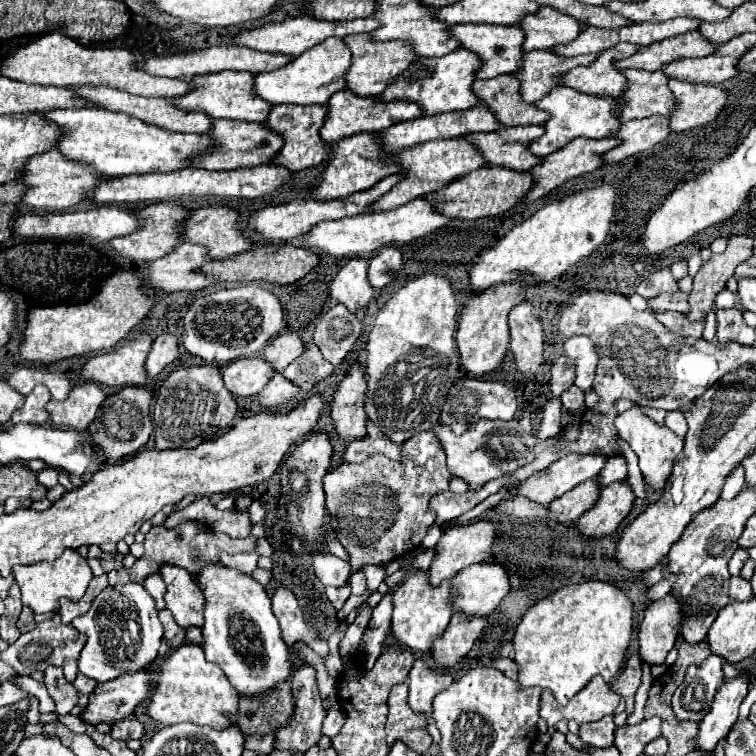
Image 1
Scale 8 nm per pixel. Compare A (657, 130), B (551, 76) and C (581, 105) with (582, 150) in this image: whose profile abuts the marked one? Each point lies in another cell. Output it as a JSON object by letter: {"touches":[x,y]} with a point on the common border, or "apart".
{"A":{"touches":[612,148]},"B":"apart","C":{"touches":[575,138]}}

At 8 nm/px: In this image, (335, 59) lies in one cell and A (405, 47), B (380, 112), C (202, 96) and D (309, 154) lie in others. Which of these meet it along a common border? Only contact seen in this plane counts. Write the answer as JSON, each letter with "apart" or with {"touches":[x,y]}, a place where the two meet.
{"A":{"touches":[350,63]},"B":{"touches":[336,92]},"C":{"touches":[258,94]},"D":{"touches":[300,104]}}

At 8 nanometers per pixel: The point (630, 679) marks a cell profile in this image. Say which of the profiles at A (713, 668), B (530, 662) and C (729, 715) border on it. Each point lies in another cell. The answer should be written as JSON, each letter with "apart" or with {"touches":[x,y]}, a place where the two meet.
{"A":"apart","B":{"touches":[621,668]},"C":"apart"}

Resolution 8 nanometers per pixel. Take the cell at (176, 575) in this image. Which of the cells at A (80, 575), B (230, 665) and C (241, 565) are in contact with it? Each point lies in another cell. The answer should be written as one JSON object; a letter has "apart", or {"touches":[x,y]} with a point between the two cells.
{"A":"apart","B":{"touches":[205,601]},"C":"apart"}

